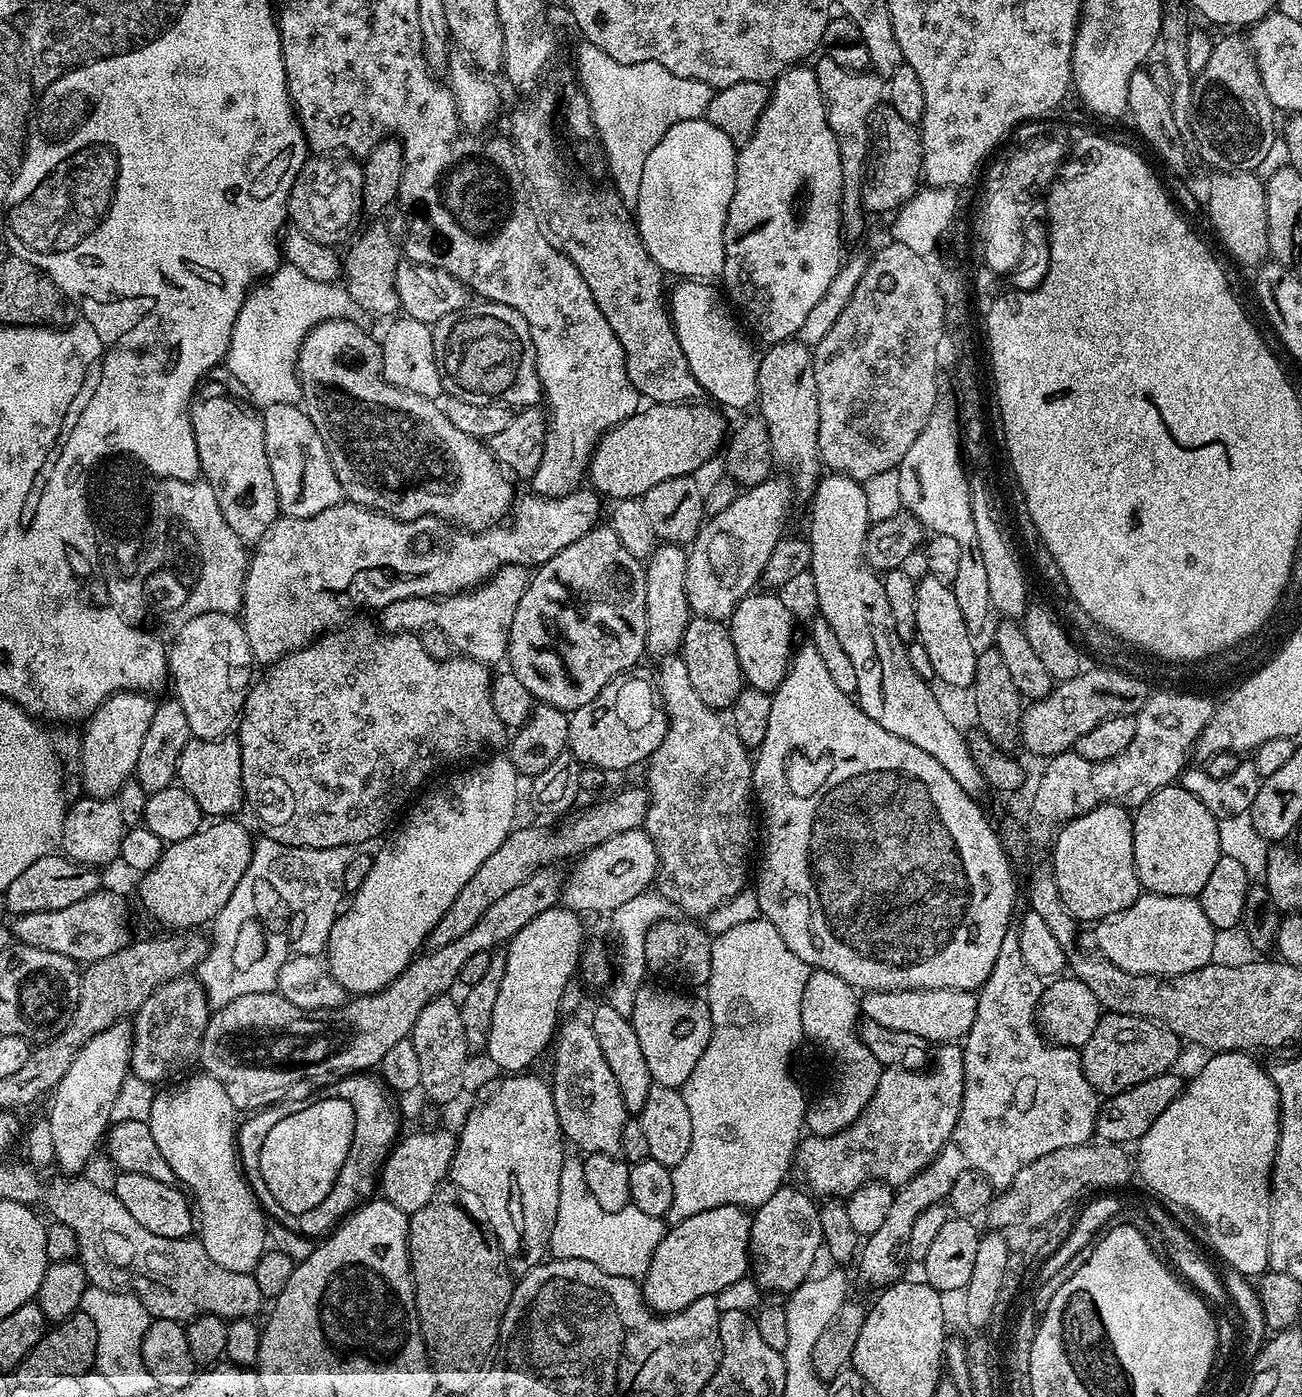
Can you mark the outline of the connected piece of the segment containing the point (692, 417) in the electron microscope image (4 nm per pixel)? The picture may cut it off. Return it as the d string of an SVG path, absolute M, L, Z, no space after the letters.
M704 402L649 403L648 409L637 410L630 418L605 432L596 443L592 461L588 463L587 479L591 487L601 497L609 496L612 502L634 500L642 498L646 490L658 486L658 482L699 473L699 468L719 448L721 451L725 447L729 431L724 421L725 413L719 407L700 403Z

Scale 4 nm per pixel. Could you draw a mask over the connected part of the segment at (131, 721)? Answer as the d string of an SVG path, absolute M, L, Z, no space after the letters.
M115 692L88 717L82 728L84 741L80 771L85 797L111 800L126 781L133 779L146 729L150 727L150 718L154 718L157 701L152 699L151 695L143 692Z

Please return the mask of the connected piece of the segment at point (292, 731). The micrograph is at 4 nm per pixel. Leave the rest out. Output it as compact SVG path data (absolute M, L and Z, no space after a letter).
M375 623L355 624L333 630L313 640L305 648L286 654L276 663L267 665L263 669L264 677L260 681L257 679L247 690L243 711L238 719L244 798L247 807L252 807L256 811L257 818L264 823L263 835L274 842L282 842L295 848L364 846L367 840L374 839L395 818L396 811L404 803L407 805L425 787L424 779L431 772L436 772L447 764L456 764L459 760L468 760L471 756L486 751L487 748L500 750L509 739L509 729L505 728L502 718L498 718L498 713L494 710L492 701L494 676L489 665L471 660L469 656L463 654L453 655L453 660L435 660L424 649L419 635L410 632L385 632Z

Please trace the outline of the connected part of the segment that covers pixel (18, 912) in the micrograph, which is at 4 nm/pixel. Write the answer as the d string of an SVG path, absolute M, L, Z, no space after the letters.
M63 854L38 858L34 866L22 870L22 874L18 874L18 878L14 878L14 882L10 882L10 886L3 889L4 904L12 911L13 917L38 914L46 910L63 910L73 902L82 902L82 898L101 891L100 875L97 869L86 864L75 864Z

